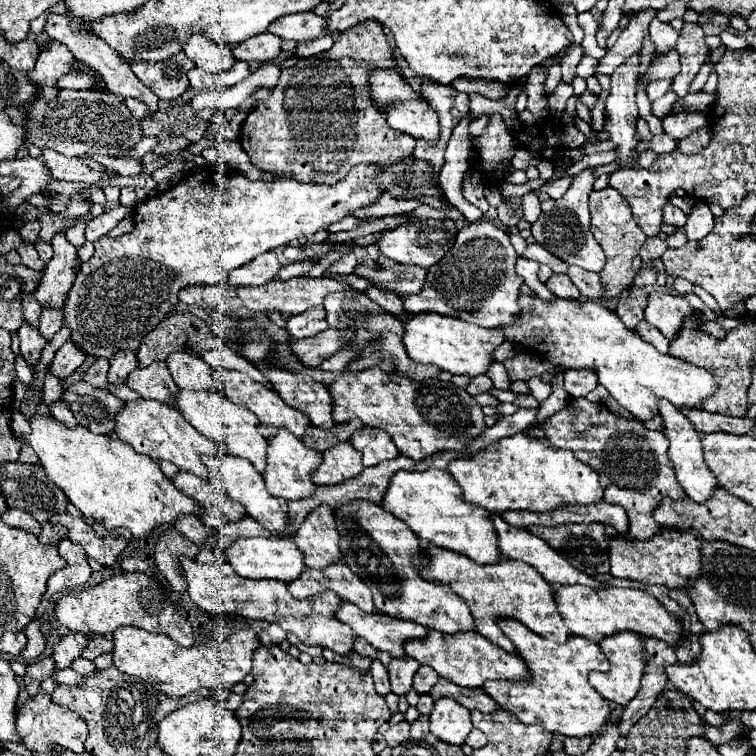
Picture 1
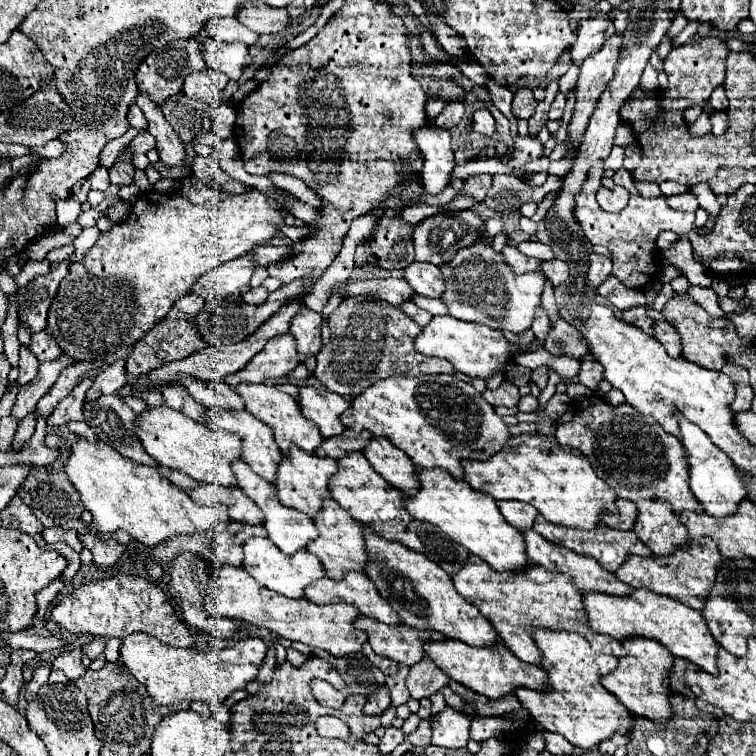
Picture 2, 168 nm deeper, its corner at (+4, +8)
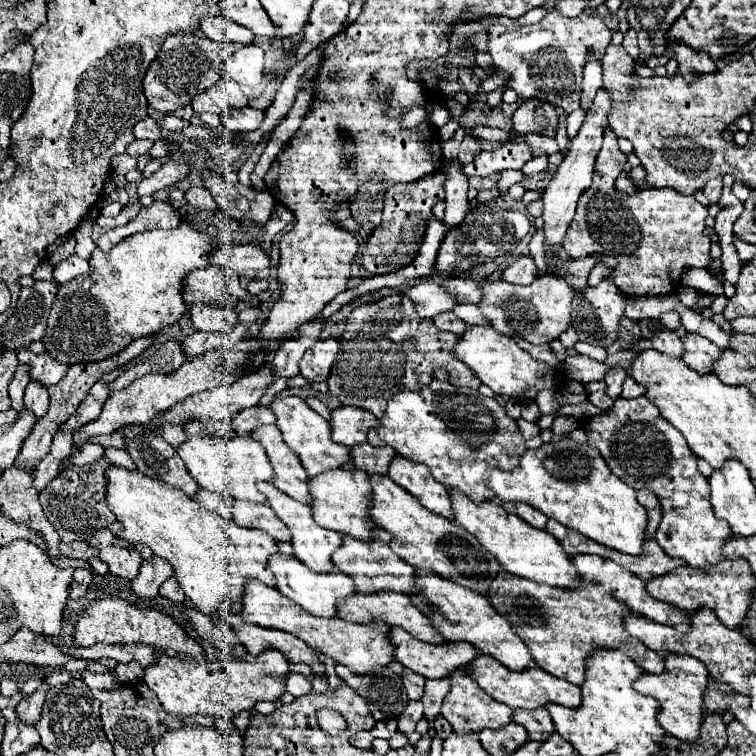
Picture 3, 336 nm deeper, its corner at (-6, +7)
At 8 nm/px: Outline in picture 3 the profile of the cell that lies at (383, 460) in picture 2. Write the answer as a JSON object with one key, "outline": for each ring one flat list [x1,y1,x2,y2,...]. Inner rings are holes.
{"outline":[[396,456,390,464,390,474,388,474,398,486,402,486,406,492,410,492,412,496,418,498,418,502,434,512,440,514,448,520,454,522,454,512,452,512,452,502,450,502,450,494,448,490,438,484,432,474,430,468,418,462,410,462,402,456]]}

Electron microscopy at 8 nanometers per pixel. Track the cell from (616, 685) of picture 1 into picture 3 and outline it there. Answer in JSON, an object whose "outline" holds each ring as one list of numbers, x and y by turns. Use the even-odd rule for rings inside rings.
{"outline":[[666,654,666,676,644,674,638,682,634,682,634,688,660,702,662,710,658,714,658,722,670,736,684,742,694,742,700,736,704,720,704,694,708,688,708,670,702,662,696,658,682,658,680,654]]}

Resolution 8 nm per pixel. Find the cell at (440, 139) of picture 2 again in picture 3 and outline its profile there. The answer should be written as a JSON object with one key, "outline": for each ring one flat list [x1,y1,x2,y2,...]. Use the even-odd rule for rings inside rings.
{"outline":[[450,162,446,168,446,216,444,224,448,228,456,228,462,224,464,216,470,210,468,204,468,178,462,174,462,164,460,162]]}

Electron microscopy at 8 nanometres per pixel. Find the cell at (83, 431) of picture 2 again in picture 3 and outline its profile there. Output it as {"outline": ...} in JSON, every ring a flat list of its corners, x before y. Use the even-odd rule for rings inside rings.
{"outline":[[106,448,106,458,108,458,114,466,120,466,120,468,126,468,126,470,136,470,134,460,132,460,132,458,130,458,130,454,128,454,128,452,124,452,124,450]]}

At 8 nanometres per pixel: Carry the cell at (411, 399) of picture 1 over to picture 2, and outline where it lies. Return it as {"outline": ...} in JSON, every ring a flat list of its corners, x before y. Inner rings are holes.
{"outline":[[446,373,418,377,396,375,380,379,352,399,340,421,346,427,368,429,376,437,386,437,420,469,442,467,456,479,462,479,460,459,486,461,510,439,502,417,484,401,482,393,478,393,470,383]]}

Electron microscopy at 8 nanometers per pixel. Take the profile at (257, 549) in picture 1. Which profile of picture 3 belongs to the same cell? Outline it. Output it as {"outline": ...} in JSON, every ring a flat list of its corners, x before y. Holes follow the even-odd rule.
{"outline":[[274,554,274,558,270,558,270,568,272,568,276,582,278,582,276,588,286,598,290,598,300,608,304,608,306,612,310,612,312,616,318,616,318,618,336,618,338,616,338,604,342,600,346,600,348,596,356,594,354,580,350,576,346,576,342,572,316,574,308,566,302,566,302,562,298,562,296,558,288,558,284,554]]}

